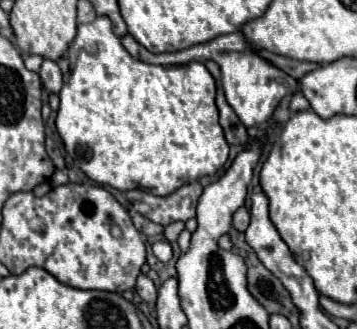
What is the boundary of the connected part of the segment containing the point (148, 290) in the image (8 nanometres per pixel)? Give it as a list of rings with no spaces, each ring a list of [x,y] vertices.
[[[141,273],[141,275],[137,277],[135,289],[137,289],[137,293],[139,293],[139,297],[141,297],[143,301],[147,301],[149,305],[155,305],[155,299],[157,299],[157,287],[153,285],[153,281],[151,281],[147,275]]]

